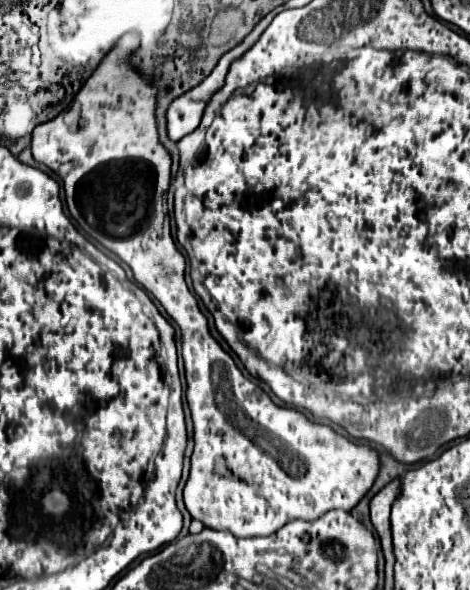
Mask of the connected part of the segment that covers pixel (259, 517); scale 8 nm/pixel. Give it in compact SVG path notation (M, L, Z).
M129 33L129 35L123 35L115 47L107 53L107 57L101 61L101 65L95 69L95 73L87 79L87 83L81 87L81 91L75 95L75 101L79 101L81 105L81 123L79 123L79 129L71 129L63 115L57 115L55 119L47 121L47 123L41 123L33 129L33 135L31 135L31 151L33 151L33 159L37 163L43 163L47 165L49 169L53 169L61 179L63 179L63 187L65 187L65 197L67 197L67 209L71 213L71 217L79 223L79 227L91 235L93 239L97 239L105 249L113 251L121 261L125 261L137 283L143 285L163 307L165 311L169 313L169 317L179 325L181 333L183 333L183 361L185 361L185 377L187 377L187 403L189 403L189 409L191 409L191 417L193 417L193 425L195 425L195 451L193 451L193 457L191 457L191 475L185 483L185 489L183 489L183 501L185 501L185 507L187 511L191 513L193 519L201 521L205 527L209 529L215 529L215 531L231 531L235 537L261 537L261 535L271 535L275 531L279 531L285 523L293 521L293 519L303 519L303 521L313 521L313 519L319 519L323 513L331 511L331 509L343 509L343 511L351 511L363 497L365 493L373 487L377 475L379 475L379 467L381 467L381 461L379 461L379 453L375 449L371 449L369 445L357 445L353 441L349 441L347 437L335 433L329 425L321 425L321 423L313 423L309 421L301 411L297 409L291 409L291 407L277 407L271 397L261 389L257 387L255 383L251 383L235 365L233 357L223 351L223 347L211 337L209 333L209 327L207 327L207 319L205 315L199 311L199 305L197 305L197 299L191 295L187 283L185 283L185 257L181 255L181 251L175 247L173 243L173 237L171 237L171 225L169 225L169 213L167 213L167 193L169 193L169 185L171 185L171 155L169 151L161 145L159 141L159 131L157 131L157 117L155 117L155 109L157 109L157 101L155 101L155 93L159 93L159 89L155 89L153 81L149 79L143 79L141 73L131 65L131 55L139 49L139 35L135 33Z

